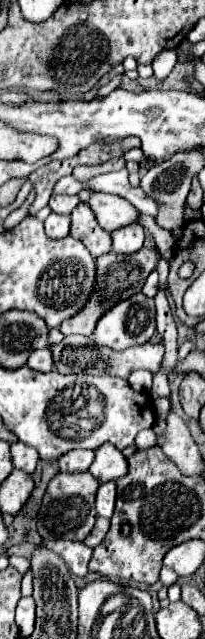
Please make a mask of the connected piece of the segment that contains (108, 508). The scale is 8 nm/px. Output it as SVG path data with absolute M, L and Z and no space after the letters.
M108 481L102 483L96 495L96 511L100 517L112 517L114 513L114 501L116 501L116 483Z

